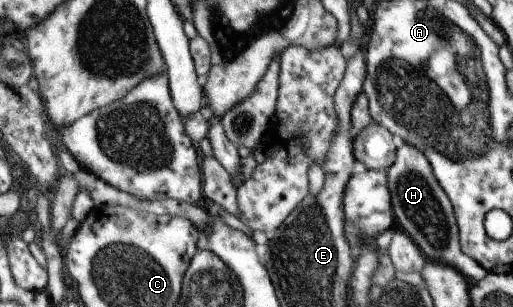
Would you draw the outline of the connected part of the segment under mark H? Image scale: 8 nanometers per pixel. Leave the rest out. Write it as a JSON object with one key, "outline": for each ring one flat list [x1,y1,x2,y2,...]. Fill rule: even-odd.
{"outline":[[402,143,396,148,392,165,386,169,385,174,395,220,399,228,417,245,423,256,432,261,451,265,465,278,473,278,476,282,481,280,487,272,472,258,462,253,451,203,435,180,423,152,412,144]]}

